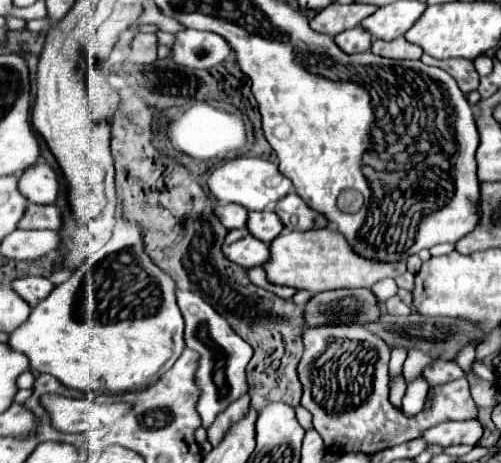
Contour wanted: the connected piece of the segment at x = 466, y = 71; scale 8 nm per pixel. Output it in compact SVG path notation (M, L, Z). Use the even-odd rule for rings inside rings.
M423 54L421 62L429 64L429 66L439 66L441 70L447 70L457 80L457 84L459 84L463 94L469 94L469 92L477 90L477 86L479 86L479 74L477 74L477 70L475 70L471 60L463 60L463 58L435 60L435 58Z

